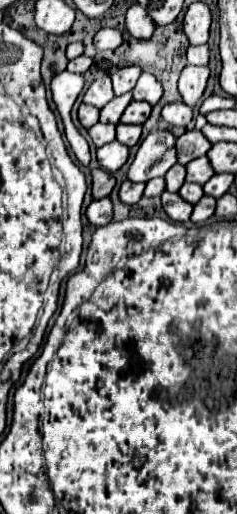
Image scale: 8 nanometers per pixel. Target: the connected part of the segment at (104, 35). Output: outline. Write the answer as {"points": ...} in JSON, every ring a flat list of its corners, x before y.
{"points":[[101,28,95,34,95,48,97,50,115,50,123,44,123,32,115,28]]}

